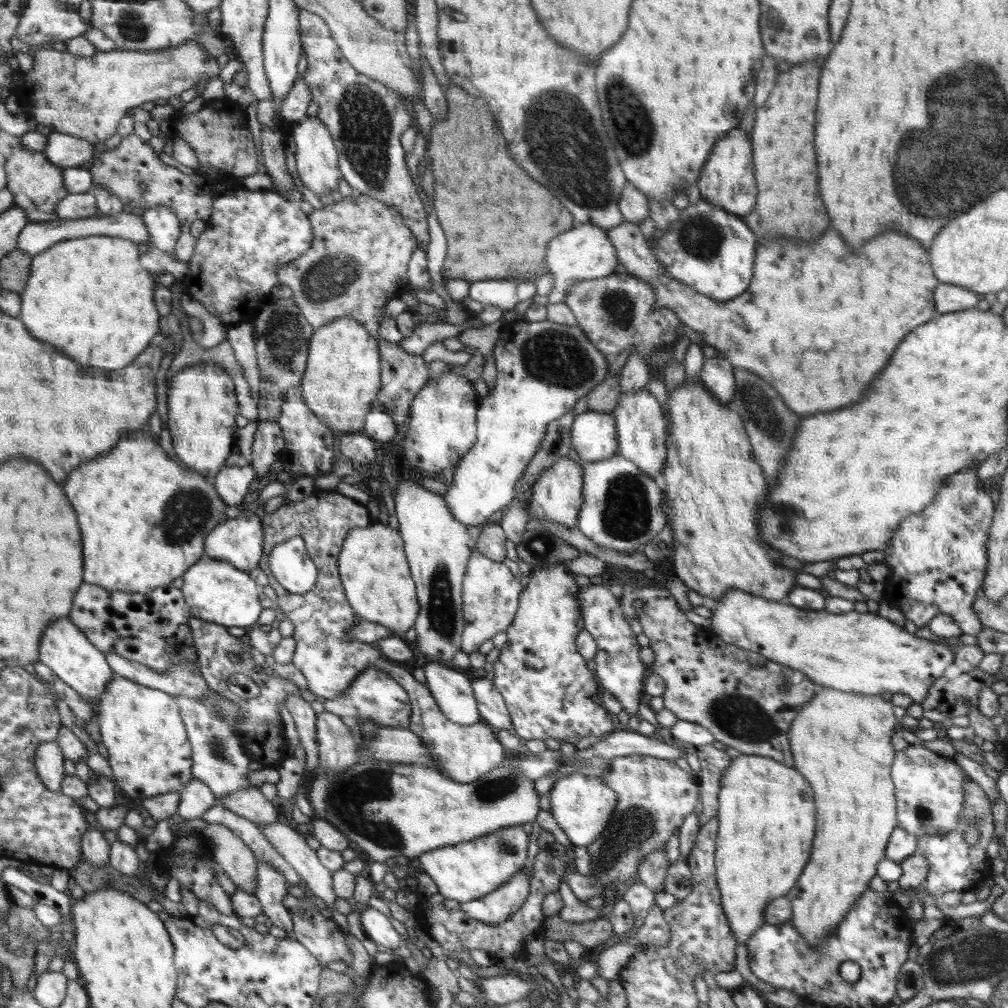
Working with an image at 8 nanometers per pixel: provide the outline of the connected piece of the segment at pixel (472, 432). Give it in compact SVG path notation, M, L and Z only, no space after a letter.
M454 372L431 378L421 388L409 409L410 427L400 446L406 460L413 467L429 475L437 475L448 467L455 468L461 458L476 445L478 402L470 382Z

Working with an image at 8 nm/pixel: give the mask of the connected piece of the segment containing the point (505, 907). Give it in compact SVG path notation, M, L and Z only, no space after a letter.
M518 871L492 893L473 901L460 903L460 908L474 920L498 925L513 917L528 896L528 877L524 871Z

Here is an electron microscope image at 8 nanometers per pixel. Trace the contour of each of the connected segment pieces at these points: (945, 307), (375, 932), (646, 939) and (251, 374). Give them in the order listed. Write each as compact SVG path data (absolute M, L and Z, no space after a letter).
M939 283L934 289L934 312L937 315L970 310L978 305L978 294L963 286Z
M367 905L365 909L360 910L360 921L368 938L386 946L392 952L398 952L398 946L403 940L382 912Z
M654 904L652 908L647 912L648 918L644 919L644 924L640 926L637 933L631 934L628 939L624 939L631 945L640 944L643 946L666 946L672 937L670 927L666 920L663 918L663 910Z
M243 323L227 328L226 337L232 345L232 351L238 365L244 369L244 379L250 387L250 398L259 402L260 369L256 363L256 342L254 341L254 325Z

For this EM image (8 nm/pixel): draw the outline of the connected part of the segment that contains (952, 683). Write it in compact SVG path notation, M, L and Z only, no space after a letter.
M974 669L955 678L940 677L930 687L927 697L920 703L922 716L937 726L946 718L966 716L968 707L979 706L979 692L985 686L992 686L995 674Z

